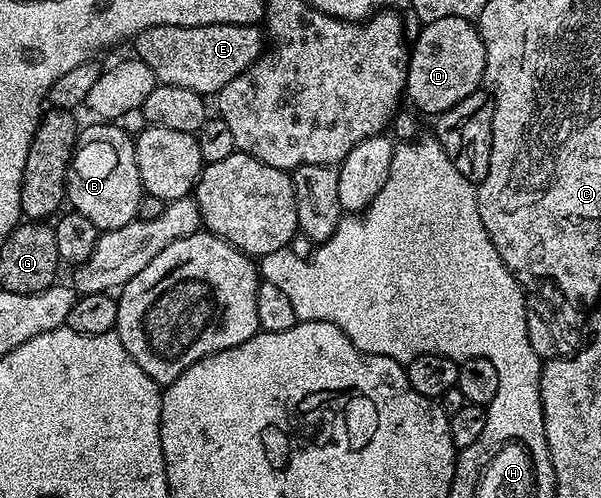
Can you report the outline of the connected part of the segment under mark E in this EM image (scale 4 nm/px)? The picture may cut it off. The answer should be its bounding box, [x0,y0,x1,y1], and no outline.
[134,24,265,95]

